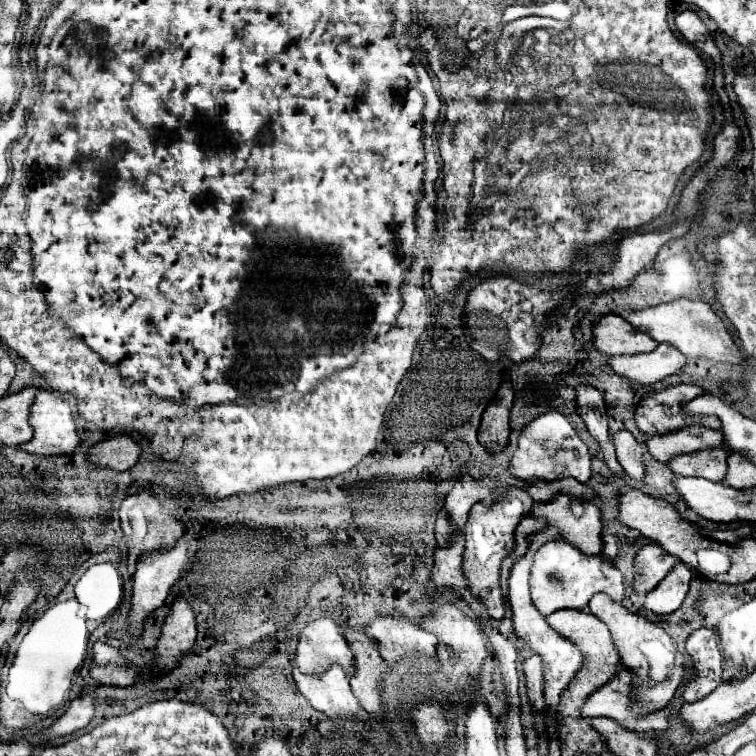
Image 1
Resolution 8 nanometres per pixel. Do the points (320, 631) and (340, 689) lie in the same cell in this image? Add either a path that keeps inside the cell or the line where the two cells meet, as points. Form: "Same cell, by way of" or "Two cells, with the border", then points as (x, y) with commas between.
Two cells, with the border (295, 664), (304, 675), (309, 675), (310, 677), (321, 677), (333, 666), (340, 666), (352, 677)

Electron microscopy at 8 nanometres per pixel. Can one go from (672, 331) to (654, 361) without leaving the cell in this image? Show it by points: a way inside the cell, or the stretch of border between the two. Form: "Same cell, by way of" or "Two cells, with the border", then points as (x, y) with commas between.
Two cells, with the border (658, 343), (668, 342), (670, 345), (675, 346), (677, 350), (680, 350), (688, 359)

